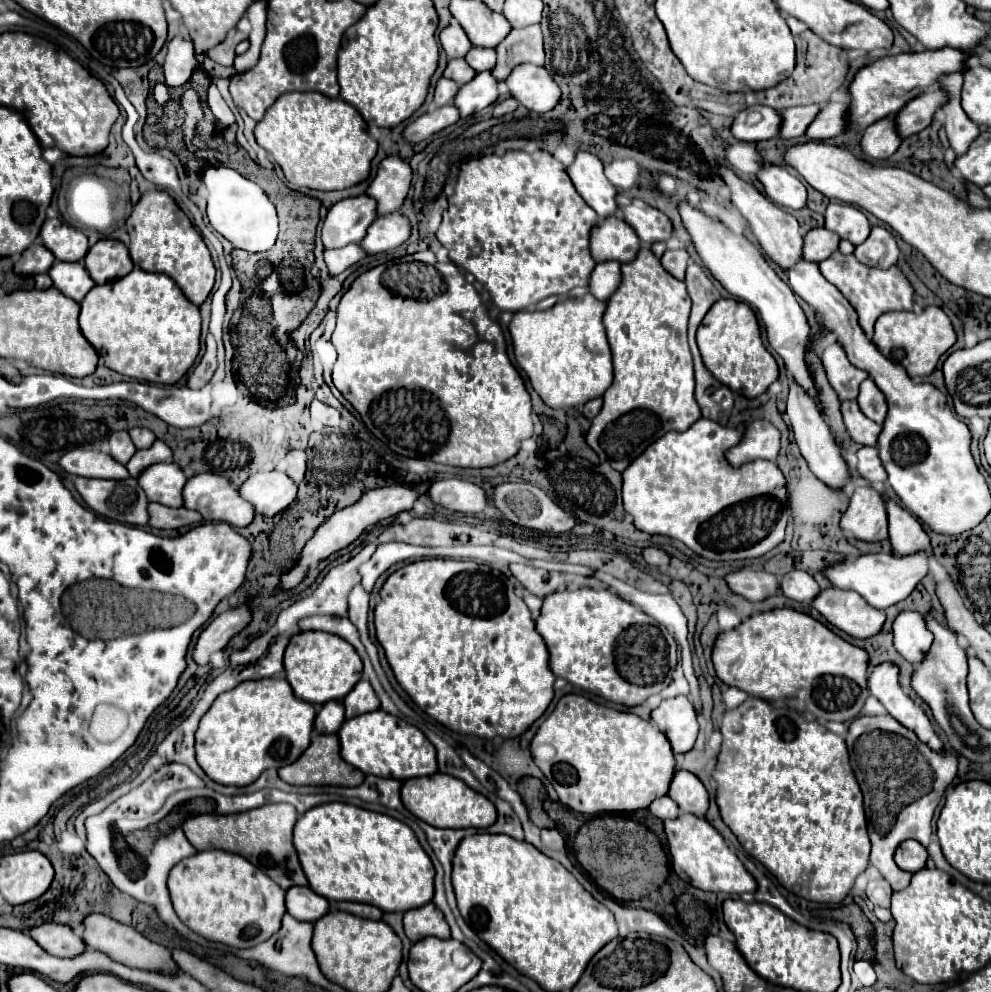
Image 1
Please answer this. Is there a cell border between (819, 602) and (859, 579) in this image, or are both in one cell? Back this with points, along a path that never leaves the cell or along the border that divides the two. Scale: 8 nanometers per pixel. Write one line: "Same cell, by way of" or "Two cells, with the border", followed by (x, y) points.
Two cells, with the border (830, 585), (842, 588), (843, 590), (855, 591), (867, 601), (867, 604), (870, 604), (873, 608), (885, 611)

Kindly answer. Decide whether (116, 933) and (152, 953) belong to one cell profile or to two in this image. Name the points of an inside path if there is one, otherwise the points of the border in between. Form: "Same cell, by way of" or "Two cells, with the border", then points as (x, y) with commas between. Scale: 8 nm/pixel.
Same cell, by way of (119, 940)

